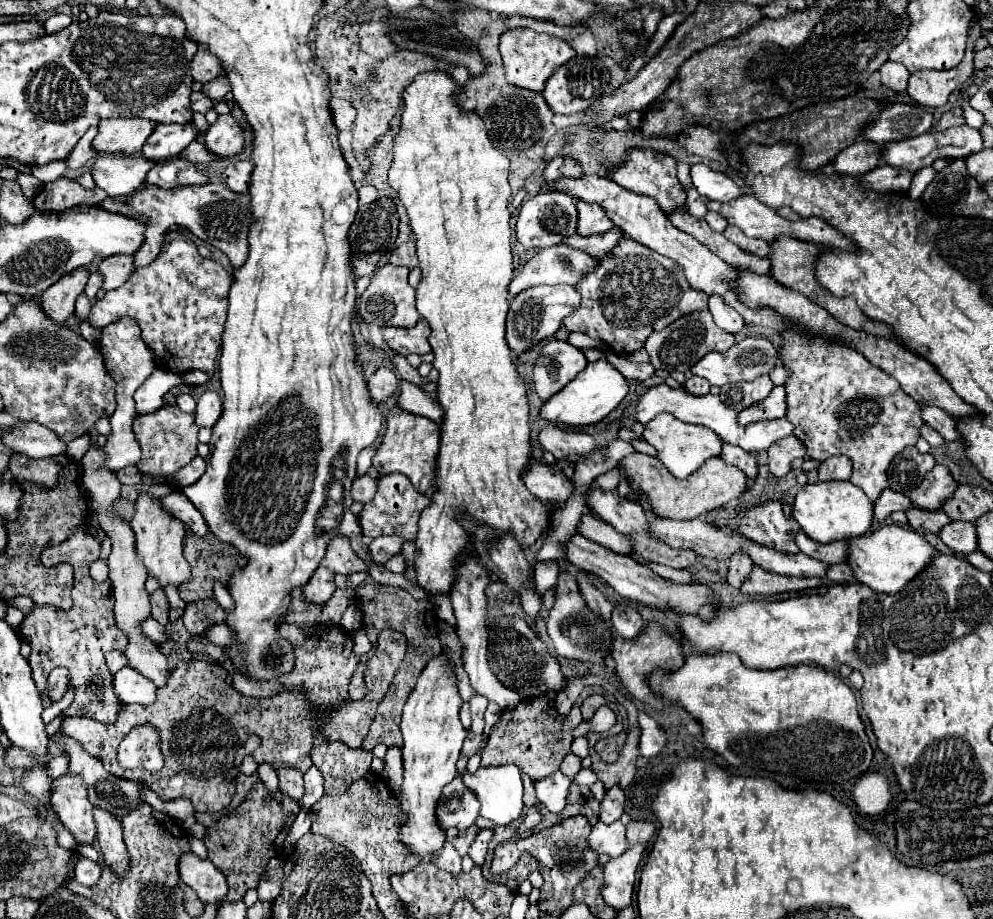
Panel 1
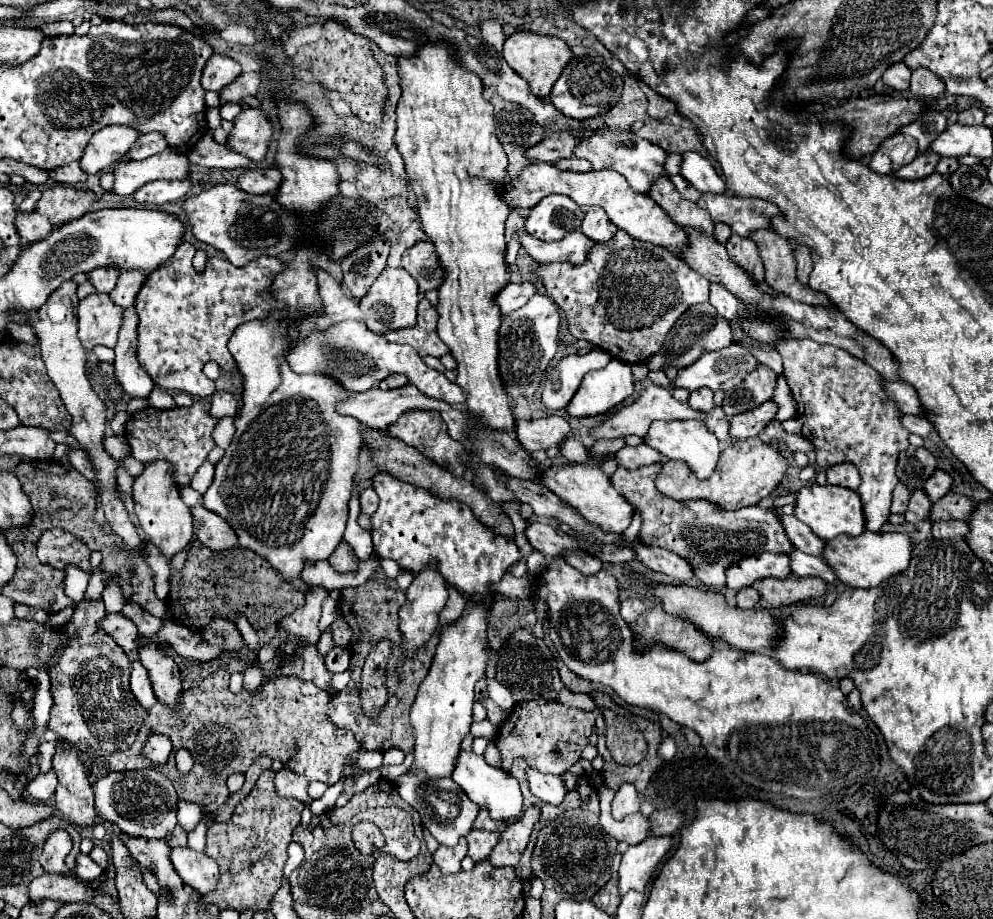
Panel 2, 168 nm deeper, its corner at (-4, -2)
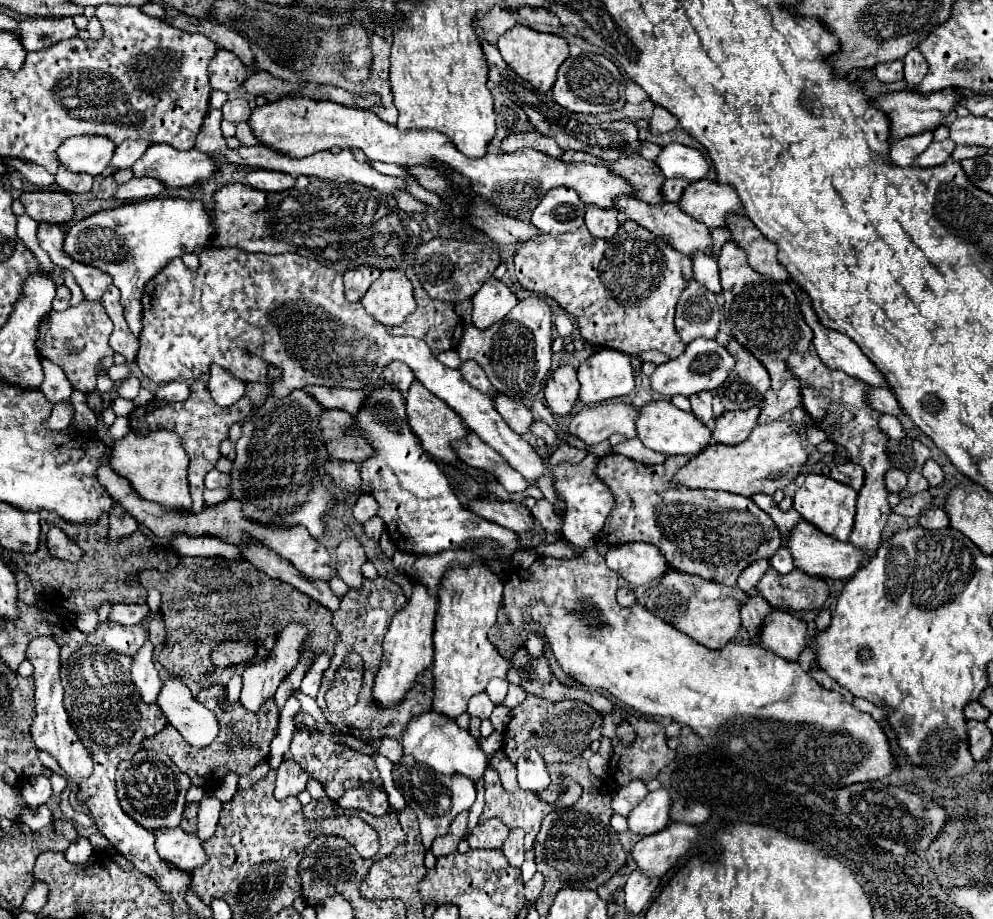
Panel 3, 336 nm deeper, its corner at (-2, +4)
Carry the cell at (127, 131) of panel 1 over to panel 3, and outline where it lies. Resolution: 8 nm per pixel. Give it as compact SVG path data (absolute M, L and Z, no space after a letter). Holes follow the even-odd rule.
M76 136L68 138L56 150L58 162L70 172L86 172L98 176L108 166L114 144L102 136Z

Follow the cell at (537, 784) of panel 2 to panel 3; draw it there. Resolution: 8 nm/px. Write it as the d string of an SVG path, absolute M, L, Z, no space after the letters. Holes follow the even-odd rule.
M526 750L516 762L516 770L518 770L518 786L522 790L540 792L548 788L552 782L546 770L546 762L540 758L536 750Z

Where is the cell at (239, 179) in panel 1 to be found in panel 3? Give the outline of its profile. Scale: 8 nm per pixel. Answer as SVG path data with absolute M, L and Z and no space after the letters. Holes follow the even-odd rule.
M252 170L246 176L246 182L250 186L254 186L256 190L264 190L264 192L282 192L282 190L290 190L294 188L294 178L284 174L284 172L266 172L266 170Z

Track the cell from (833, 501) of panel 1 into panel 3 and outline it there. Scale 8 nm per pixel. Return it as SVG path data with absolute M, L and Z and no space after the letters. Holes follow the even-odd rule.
M810 474L810 476L806 476L804 486L800 486L796 490L794 510L806 522L816 526L820 532L824 532L828 536L834 536L834 538L838 538L842 542L848 542L852 526L854 526L854 514L856 514L856 492L850 486L832 480L830 476Z

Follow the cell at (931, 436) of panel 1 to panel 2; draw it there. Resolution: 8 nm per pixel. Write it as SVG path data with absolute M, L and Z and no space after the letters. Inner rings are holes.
M902 416L902 426L922 438L926 438L934 430L934 426L930 426L926 418L918 418L918 416Z

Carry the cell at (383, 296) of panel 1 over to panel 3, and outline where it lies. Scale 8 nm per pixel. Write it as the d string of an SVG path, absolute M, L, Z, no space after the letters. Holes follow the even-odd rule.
M384 270L360 302L386 328L400 326L416 308L412 282L402 270Z

